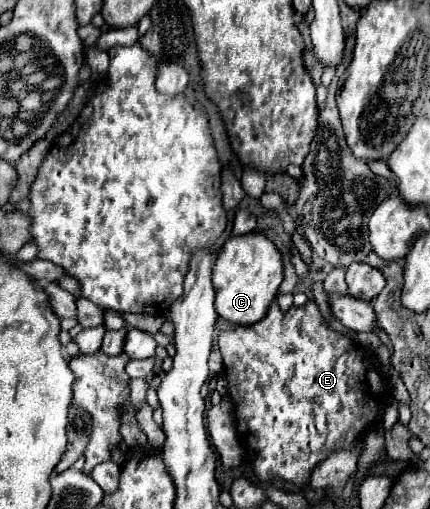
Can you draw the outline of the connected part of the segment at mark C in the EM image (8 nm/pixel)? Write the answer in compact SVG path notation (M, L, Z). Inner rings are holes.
M248 233L230 237L212 269L212 283L216 289L216 311L222 319L236 325L254 325L264 319L270 303L278 295L282 273L282 259L276 245L262 233Z

